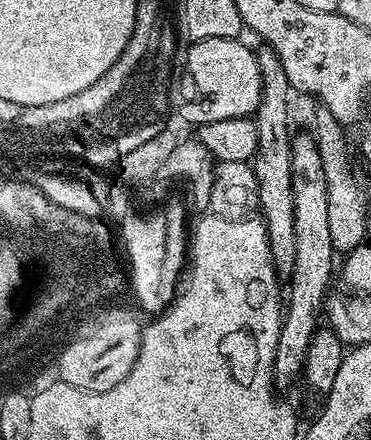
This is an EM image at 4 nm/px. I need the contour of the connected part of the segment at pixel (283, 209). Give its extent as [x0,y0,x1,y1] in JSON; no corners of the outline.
[252,48,296,276]

